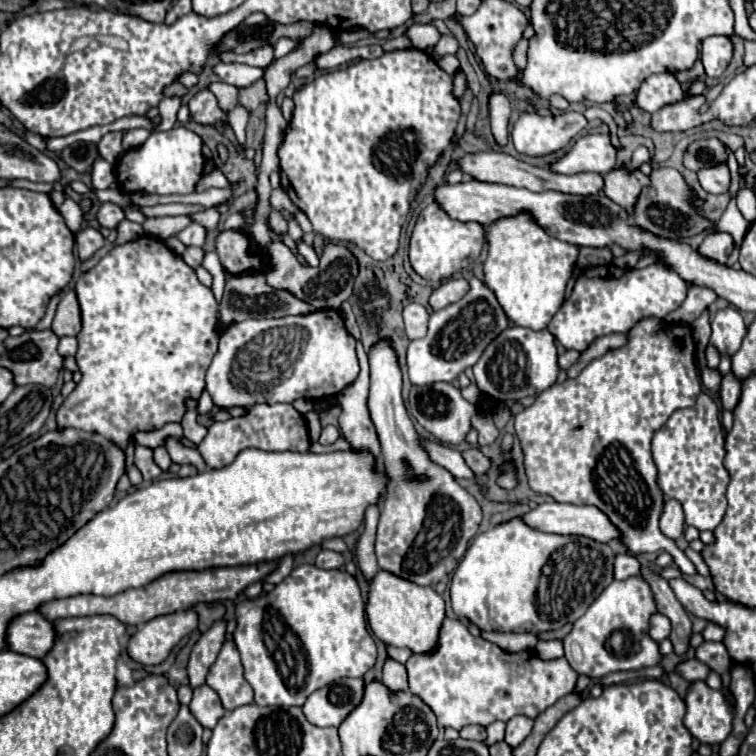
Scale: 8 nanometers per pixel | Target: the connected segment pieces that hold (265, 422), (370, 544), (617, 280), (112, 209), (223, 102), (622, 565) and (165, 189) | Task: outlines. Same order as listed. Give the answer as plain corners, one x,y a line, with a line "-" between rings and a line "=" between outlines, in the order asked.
254,404
246,408
246,414
240,418
214,422
208,428
206,438
198,446
208,468
228,466
236,458
236,454
246,448
306,452
310,448
310,438
308,438
308,426
304,416
292,404
=
370,506
366,510
366,520
364,520
364,532
358,540
356,546
356,558
358,558
358,566
362,570
362,574
366,576
366,580
370,580
378,570
378,562
376,562
376,554
374,554
374,540
376,540
376,524
378,524
378,506
=
606,264
590,268
578,278
570,298
550,320
548,330
564,348
582,352
594,338
614,332
626,332
644,316
664,318
686,300
686,292
688,284
664,266
654,264
642,270
624,270
614,264
=
104,202
98,208
98,222
104,228
116,228
124,220
124,210
118,204
=
212,82
212,84
208,84
208,90
218,94
220,108
224,108
224,110
232,110
238,104
238,88
236,86
230,86
226,82
=
618,554
614,562
614,578
626,580
630,576
640,576
640,562
634,554
=
174,126
168,132
152,132
142,146
124,152
118,160
118,184
122,192
150,192
160,196
192,194
200,182
200,172
204,166
202,146
204,140
184,126

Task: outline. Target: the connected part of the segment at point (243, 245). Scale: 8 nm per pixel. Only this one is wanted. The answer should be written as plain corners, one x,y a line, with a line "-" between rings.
224,230
216,238
216,246
222,268
230,274
242,274
246,270
266,270
264,254
250,252
250,240
242,232

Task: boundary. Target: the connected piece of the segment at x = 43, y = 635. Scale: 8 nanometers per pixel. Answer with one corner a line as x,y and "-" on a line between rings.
26,612
10,620
6,648
24,656
42,658
54,642
54,626
38,612

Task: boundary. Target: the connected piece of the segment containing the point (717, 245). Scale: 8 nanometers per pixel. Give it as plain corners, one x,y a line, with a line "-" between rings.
710,232
704,238
702,246
698,248
698,252
702,256
712,258
712,260
722,262
722,264
728,262
728,256
732,250
734,250
734,238
728,232

